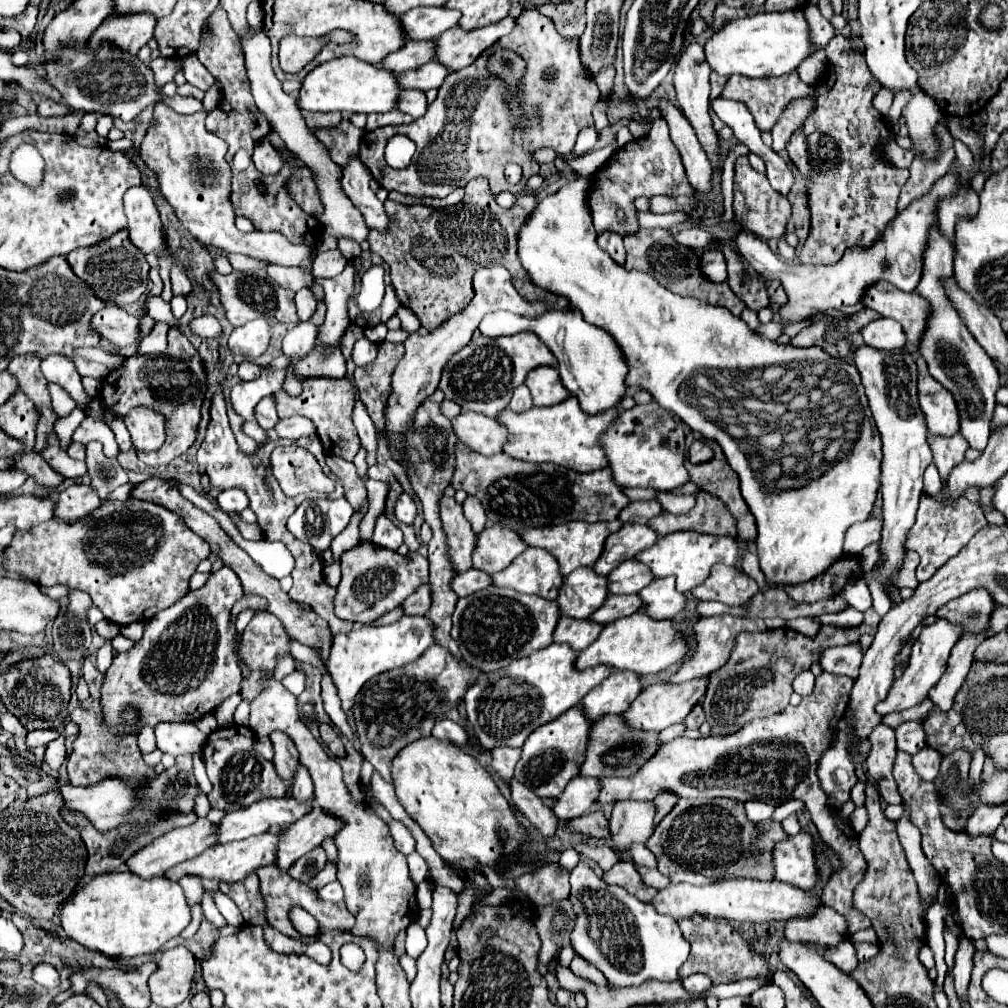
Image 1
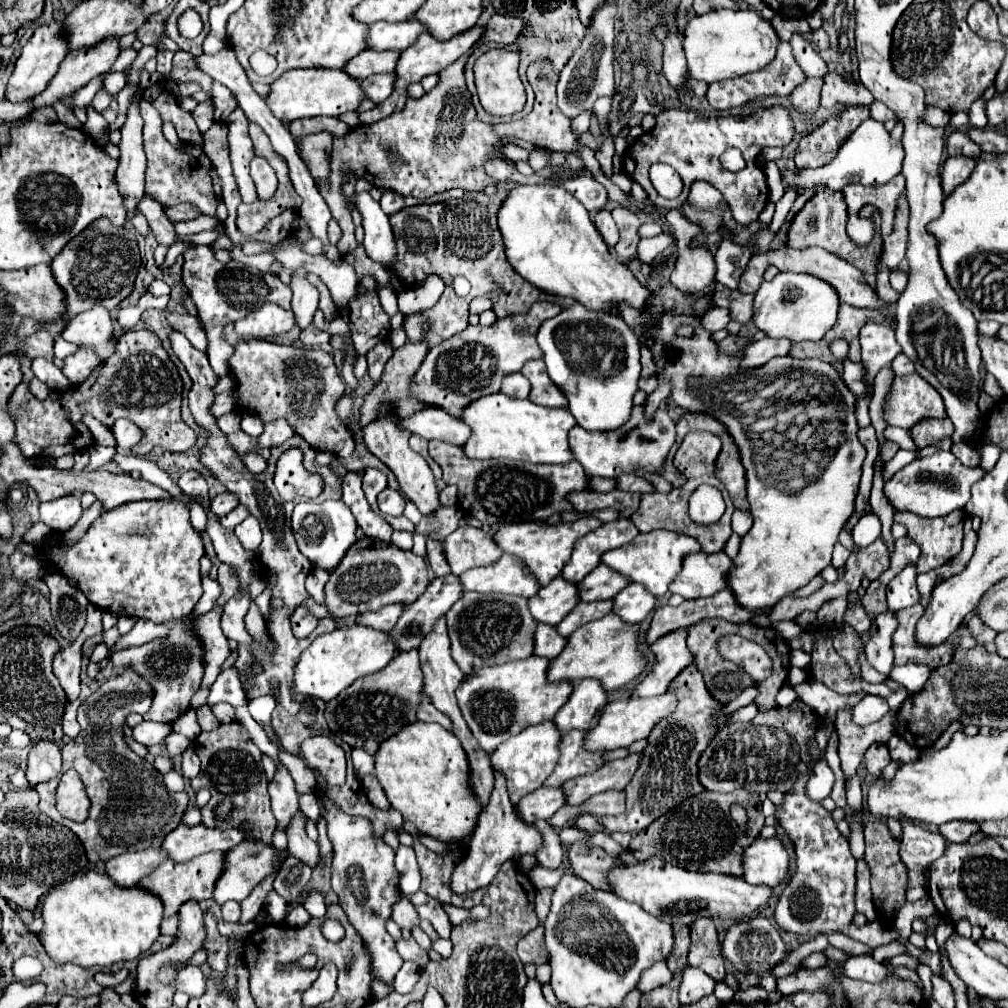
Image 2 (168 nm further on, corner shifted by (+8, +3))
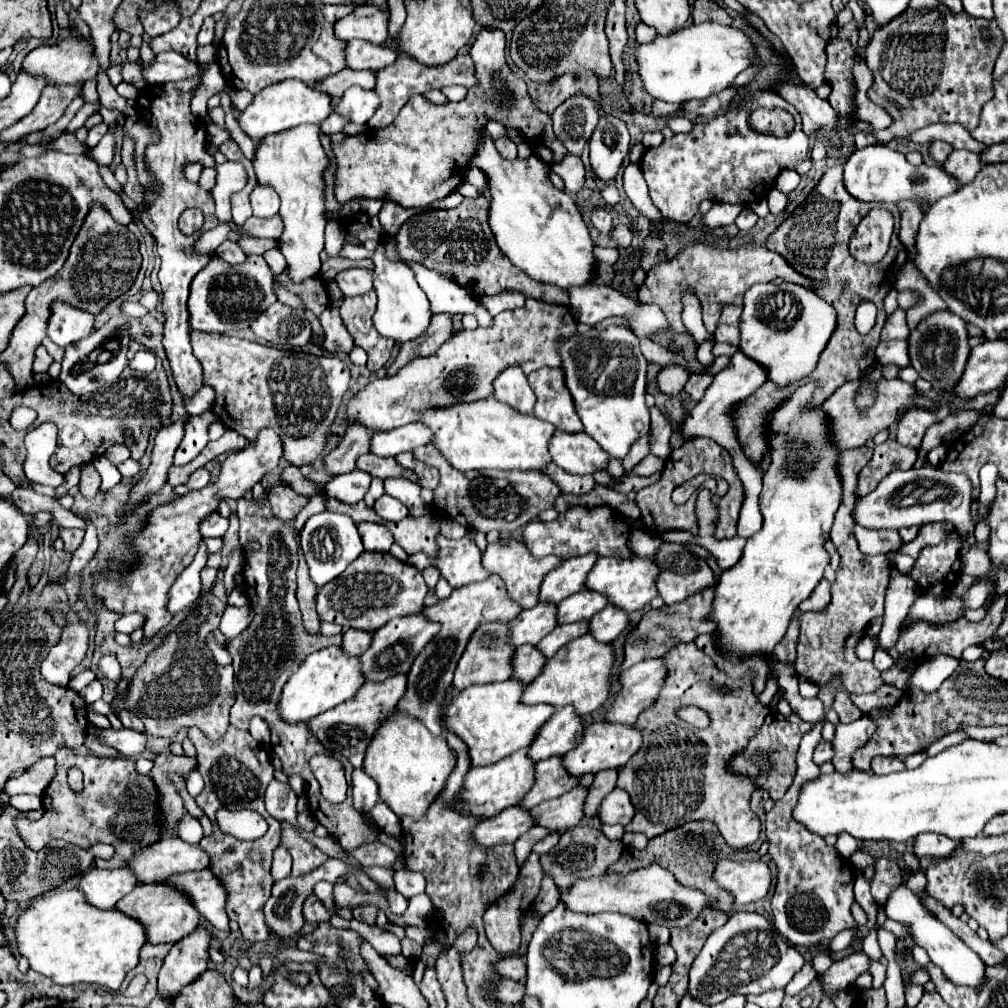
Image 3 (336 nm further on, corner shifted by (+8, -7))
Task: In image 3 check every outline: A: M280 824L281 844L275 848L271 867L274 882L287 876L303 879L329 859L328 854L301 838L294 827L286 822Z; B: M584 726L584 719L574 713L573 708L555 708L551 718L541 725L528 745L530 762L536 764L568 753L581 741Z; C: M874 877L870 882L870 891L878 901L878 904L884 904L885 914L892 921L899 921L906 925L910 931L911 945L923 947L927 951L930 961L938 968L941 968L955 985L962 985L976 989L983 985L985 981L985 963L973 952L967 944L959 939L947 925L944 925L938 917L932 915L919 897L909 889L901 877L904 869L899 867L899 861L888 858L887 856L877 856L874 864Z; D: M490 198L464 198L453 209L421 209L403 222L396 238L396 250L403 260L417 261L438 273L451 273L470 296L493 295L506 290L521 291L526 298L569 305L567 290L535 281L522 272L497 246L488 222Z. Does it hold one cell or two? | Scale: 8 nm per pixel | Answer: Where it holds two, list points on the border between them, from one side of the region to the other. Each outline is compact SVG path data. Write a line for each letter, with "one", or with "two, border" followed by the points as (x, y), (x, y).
A: two, border (279, 844), (285, 845), (291, 854), (290, 875)
B: one
C: two, border (903, 881), (888, 895), (885, 904)
D: one

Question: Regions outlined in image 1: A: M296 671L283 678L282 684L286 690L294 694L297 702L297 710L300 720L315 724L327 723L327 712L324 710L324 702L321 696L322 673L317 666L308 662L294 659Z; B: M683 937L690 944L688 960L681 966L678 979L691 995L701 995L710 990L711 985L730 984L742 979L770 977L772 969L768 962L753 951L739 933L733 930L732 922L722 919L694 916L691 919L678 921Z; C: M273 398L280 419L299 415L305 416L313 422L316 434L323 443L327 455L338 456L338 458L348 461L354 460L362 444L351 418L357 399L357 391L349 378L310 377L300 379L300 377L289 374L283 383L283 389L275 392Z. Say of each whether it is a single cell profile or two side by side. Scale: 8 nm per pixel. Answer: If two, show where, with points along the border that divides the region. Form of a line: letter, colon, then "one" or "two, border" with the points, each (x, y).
A: two, border (296, 671), (301, 671), (305, 676), (304, 687), (296, 697)
B: two, border (681, 980), (695, 972), (700, 972), (712, 984)
C: two, border (304, 379), (300, 391), (295, 396), (283, 390)

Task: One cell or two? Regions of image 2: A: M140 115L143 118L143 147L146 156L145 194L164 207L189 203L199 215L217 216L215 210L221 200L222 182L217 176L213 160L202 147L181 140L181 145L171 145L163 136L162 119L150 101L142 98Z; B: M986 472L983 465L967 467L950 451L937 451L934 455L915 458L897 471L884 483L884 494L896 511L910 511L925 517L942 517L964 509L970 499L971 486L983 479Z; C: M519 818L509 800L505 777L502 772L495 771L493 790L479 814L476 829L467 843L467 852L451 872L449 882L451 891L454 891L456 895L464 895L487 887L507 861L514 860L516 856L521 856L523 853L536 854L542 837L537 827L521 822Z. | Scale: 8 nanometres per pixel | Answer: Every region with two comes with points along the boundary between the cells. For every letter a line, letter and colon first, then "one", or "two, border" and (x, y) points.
A: one
B: one
C: one

